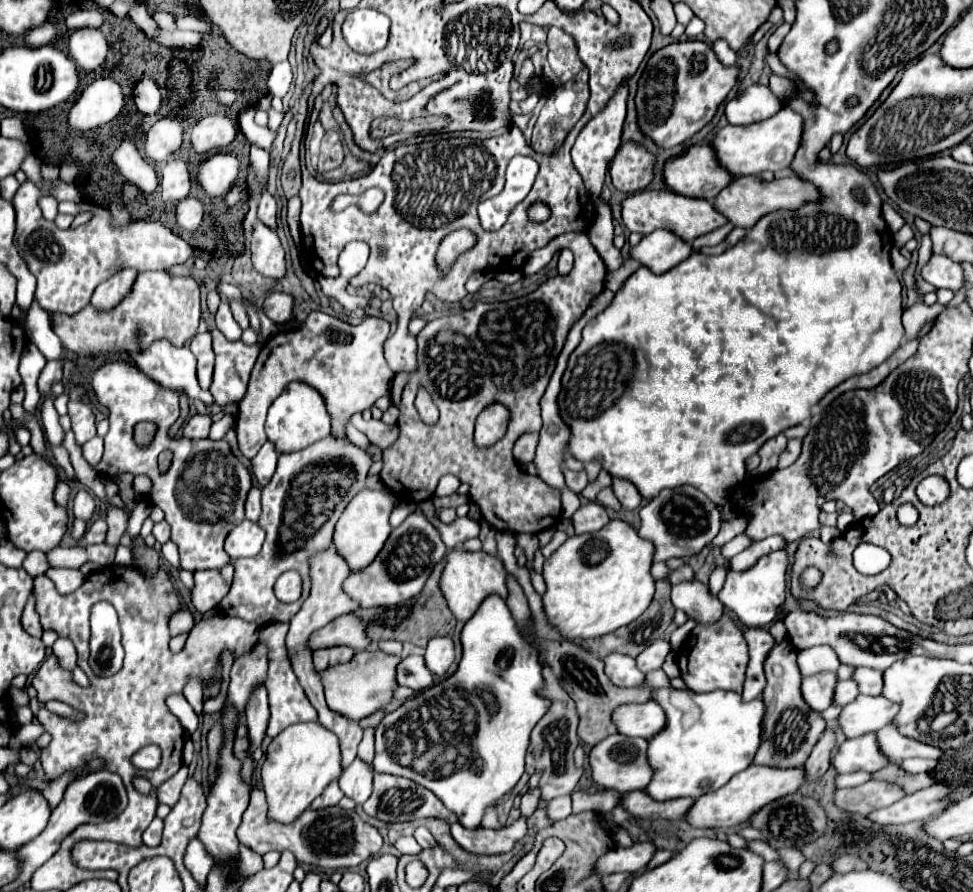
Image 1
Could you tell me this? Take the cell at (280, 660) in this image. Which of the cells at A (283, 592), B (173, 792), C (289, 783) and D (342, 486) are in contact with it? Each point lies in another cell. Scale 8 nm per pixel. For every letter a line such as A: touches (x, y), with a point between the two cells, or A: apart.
A: apart
B: apart
C: touches (290, 725)
D: touches (273, 622)

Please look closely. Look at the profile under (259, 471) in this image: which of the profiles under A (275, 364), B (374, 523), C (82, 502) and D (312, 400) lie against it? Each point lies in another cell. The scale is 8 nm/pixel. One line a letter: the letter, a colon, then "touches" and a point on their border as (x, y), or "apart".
A: touches (259, 450)
B: apart
C: apart
D: touches (273, 446)

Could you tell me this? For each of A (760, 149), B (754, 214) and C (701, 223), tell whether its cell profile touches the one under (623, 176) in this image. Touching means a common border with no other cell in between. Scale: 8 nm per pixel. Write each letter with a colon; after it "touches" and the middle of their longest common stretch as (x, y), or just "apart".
A: apart
B: apart
C: touches (636, 191)

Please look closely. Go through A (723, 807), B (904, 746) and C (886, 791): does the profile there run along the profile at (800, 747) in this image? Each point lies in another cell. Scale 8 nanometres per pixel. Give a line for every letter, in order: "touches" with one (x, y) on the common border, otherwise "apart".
A: touches (777, 766)
B: apart
C: apart

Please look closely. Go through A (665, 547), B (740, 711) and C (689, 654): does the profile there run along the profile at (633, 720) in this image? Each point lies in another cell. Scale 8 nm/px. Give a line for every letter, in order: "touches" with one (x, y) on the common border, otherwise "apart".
A: apart
B: touches (665, 717)
C: apart

